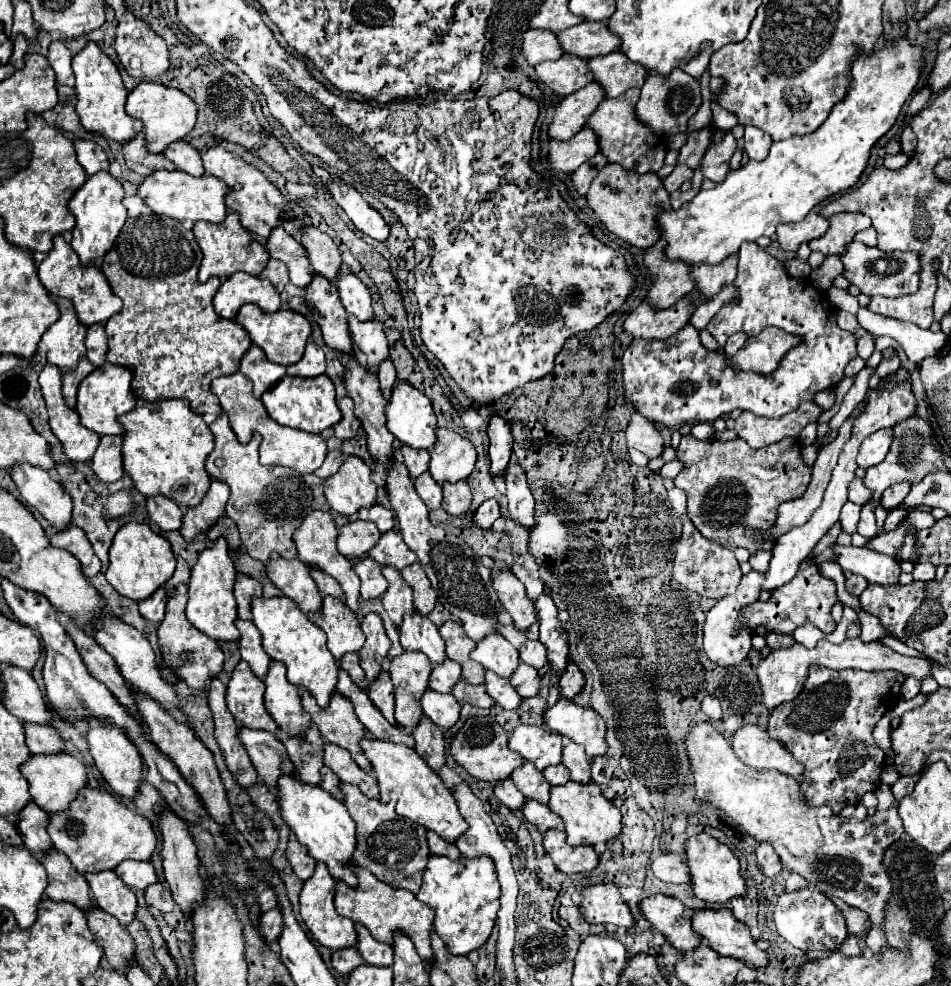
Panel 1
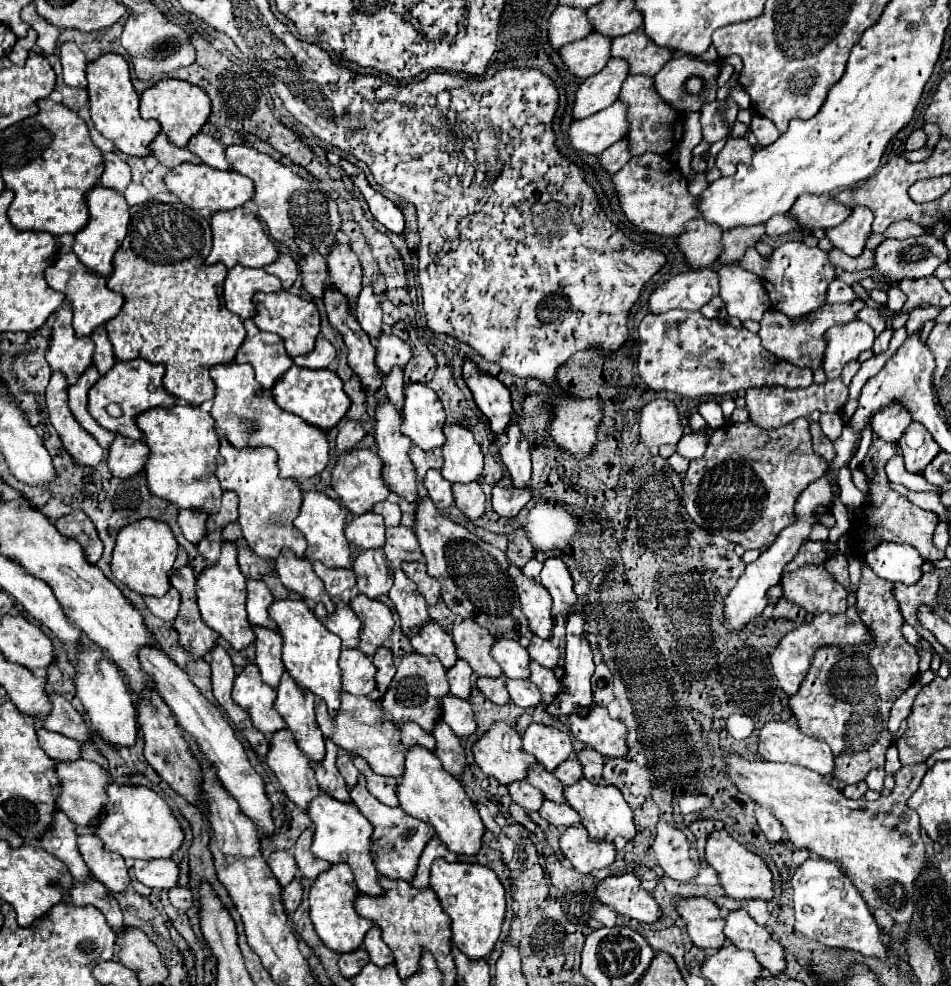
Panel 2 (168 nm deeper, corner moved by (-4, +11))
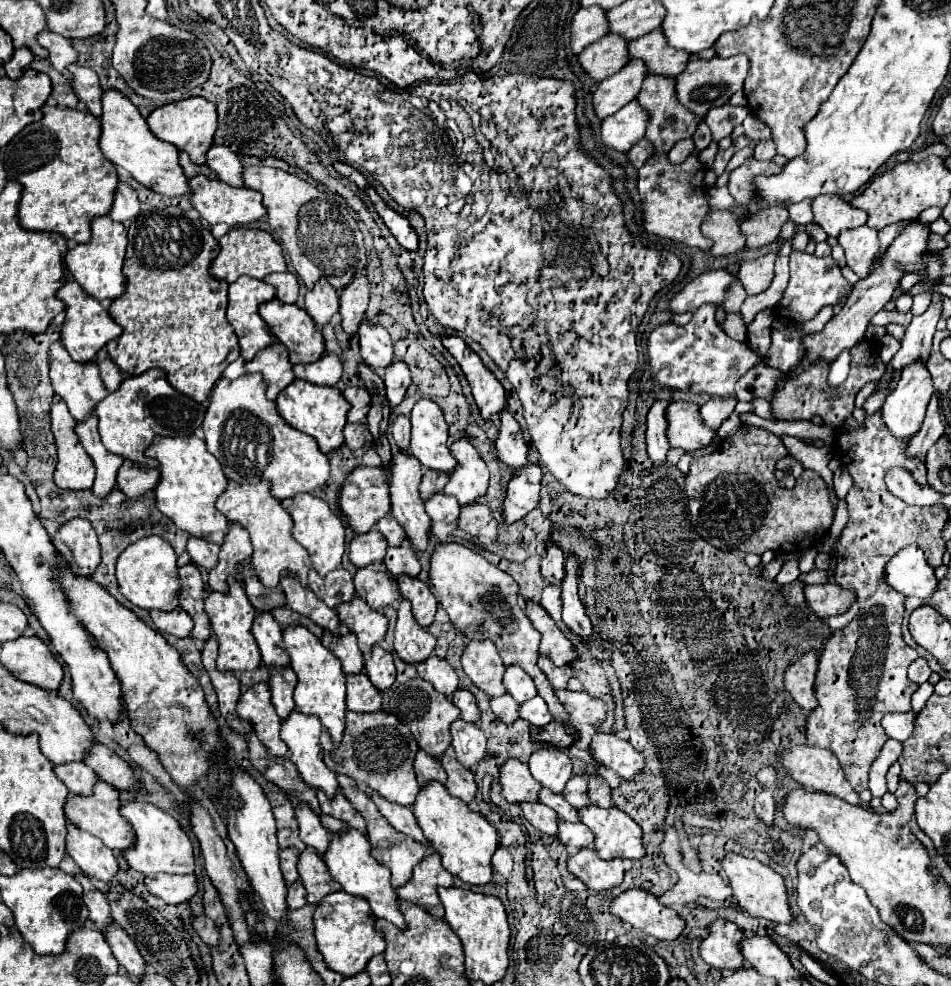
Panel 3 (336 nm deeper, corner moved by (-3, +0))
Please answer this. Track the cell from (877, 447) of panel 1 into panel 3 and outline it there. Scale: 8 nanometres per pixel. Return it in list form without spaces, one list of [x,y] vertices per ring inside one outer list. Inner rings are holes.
[[[910,364],[910,368],[900,374],[900,380],[880,410],[894,438],[910,438],[918,432],[932,394],[930,372],[924,364]]]

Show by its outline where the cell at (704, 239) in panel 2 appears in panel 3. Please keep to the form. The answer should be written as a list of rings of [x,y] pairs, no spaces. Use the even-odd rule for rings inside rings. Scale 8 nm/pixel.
[[[742,208],[710,210],[710,216],[704,220],[700,230],[714,242],[708,250],[708,256],[728,256],[744,248],[740,224],[734,220],[734,212],[742,212]]]

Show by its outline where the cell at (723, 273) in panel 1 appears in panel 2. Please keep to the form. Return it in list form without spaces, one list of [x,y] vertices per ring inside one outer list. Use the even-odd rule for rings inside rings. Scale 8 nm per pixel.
[[[749,225],[749,227],[739,227],[723,233],[725,249],[719,257],[719,263],[729,265],[729,263],[741,261],[747,247],[755,245],[763,235],[765,235],[765,225]]]

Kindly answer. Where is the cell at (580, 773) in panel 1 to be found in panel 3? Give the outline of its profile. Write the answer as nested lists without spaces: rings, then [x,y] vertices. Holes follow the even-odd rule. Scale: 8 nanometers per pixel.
[[[594,774],[588,776],[588,796],[590,796],[590,802],[600,806],[600,808],[610,808],[612,806],[610,786],[602,778],[598,778]]]

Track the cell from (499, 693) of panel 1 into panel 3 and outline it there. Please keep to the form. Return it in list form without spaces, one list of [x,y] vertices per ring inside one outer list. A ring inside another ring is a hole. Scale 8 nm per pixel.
[[[534,696],[532,700],[526,700],[520,704],[520,718],[528,720],[532,726],[546,726],[552,720],[552,714],[546,706],[546,702],[540,696]]]

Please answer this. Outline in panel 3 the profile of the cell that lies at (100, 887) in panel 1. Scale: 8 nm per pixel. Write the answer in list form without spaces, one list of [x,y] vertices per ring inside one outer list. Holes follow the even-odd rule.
[[[68,824],[66,852],[72,856],[72,860],[80,866],[80,870],[88,878],[110,882],[118,874],[118,862],[116,862],[114,852],[106,848],[102,840],[78,830],[72,824]]]

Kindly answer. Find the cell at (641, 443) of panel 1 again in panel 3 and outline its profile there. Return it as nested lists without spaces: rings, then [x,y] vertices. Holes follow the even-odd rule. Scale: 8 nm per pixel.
[[[672,402],[666,410],[666,422],[666,438],[670,448],[682,448],[686,452],[710,444],[712,436],[716,434],[702,424],[698,406],[688,402]]]

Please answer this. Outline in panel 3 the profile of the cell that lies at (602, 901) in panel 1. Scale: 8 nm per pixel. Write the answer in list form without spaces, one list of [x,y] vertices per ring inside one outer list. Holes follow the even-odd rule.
[[[626,890],[610,902],[610,912],[632,928],[658,940],[674,940],[684,930],[684,920],[646,890]]]

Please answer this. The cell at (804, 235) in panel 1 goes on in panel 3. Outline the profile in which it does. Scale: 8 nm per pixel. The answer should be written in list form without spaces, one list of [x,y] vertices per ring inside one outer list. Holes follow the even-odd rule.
[[[818,196],[812,202],[814,222],[824,228],[828,236],[838,236],[844,228],[858,228],[866,224],[866,212],[850,206],[848,200],[836,196]]]

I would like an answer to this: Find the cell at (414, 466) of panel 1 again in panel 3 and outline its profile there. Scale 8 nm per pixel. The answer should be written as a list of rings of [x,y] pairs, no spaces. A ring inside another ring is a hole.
[[[424,468],[422,482],[420,482],[420,496],[426,500],[426,496],[430,496],[434,492],[442,492],[446,480],[448,480],[446,472],[434,472],[430,468]]]

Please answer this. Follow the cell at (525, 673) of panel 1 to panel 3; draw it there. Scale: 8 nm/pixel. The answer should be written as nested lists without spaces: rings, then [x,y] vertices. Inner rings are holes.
[[[554,690],[562,706],[570,716],[570,724],[576,728],[580,724],[598,726],[606,716],[606,706],[602,700],[590,698],[586,692],[570,692],[570,690]]]

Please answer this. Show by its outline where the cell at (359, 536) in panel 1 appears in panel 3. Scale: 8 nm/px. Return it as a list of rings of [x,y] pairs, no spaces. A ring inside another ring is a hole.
[[[374,528],[366,534],[356,534],[348,546],[350,560],[356,568],[362,568],[372,562],[380,562],[386,556],[386,538]]]

